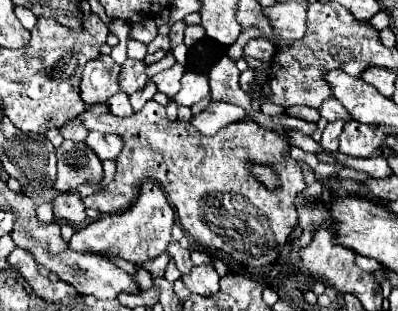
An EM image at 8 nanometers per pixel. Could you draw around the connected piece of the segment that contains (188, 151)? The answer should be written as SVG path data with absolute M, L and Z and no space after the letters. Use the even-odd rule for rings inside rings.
M155 100L147 102L141 112L137 112L129 118L117 118L105 108L105 104L97 104L81 120L83 120L85 128L89 128L89 130L119 134L125 140L125 148L115 160L117 162L115 180L105 190L85 196L83 202L87 208L97 208L101 214L123 212L123 210L131 208L131 204L135 202L135 192L139 192L139 184L143 184L143 180L155 180L167 192L171 204L177 210L183 230L189 232L195 238L195 242L199 242L205 248L225 252L225 254L233 256L237 262L241 262L245 266L255 266L255 268L259 268L263 264L265 266L271 264L279 256L281 248L287 244L293 228L299 224L295 198L307 188L303 174L301 174L301 166L295 160L291 160L289 144L285 138L259 126L253 120L231 124L225 130L221 130L217 136L207 138L195 130L191 132L191 126L185 122L179 122L179 120L169 122L165 116L165 106L161 106ZM253 166L275 168L281 178L279 180L281 184L277 188L269 190L263 182L255 180L255 176L251 172Z

